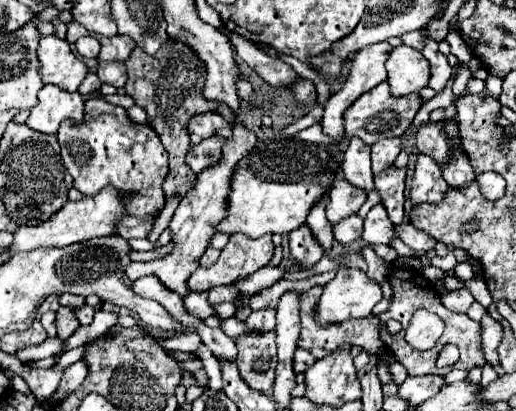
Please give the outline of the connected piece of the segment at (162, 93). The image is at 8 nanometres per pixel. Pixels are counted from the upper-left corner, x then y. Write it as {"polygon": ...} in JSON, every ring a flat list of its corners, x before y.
{"polygon":[[168,39,162,43,162,47,158,49,156,55,146,55,140,47,136,47,132,51,132,55,124,61,126,69,128,69,128,81,124,85,126,93,136,101,136,105,140,105,142,109,146,109,148,113,148,125,160,135,168,155,170,155,170,173,164,179,164,199,182,199,196,181,196,175,192,173,192,169,188,169,186,165,186,153,190,149,190,137,188,137,188,121,194,115,200,115,204,111,218,111,226,121,234,119,234,111,220,101,210,101,202,97,202,87,206,83,206,69,202,59,198,57,198,53,194,49,190,49,186,43,176,41,176,39]]}

